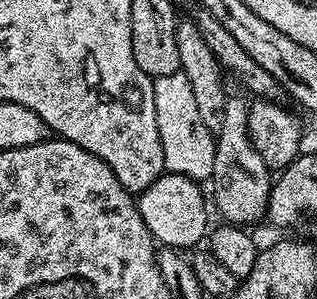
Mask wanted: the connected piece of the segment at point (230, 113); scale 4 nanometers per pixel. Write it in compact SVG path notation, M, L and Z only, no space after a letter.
M227 98L227 110L223 116L223 129L215 132L217 148L215 149L215 165L213 166L213 177L211 186L213 186L213 197L211 193L211 203L222 215L224 222L229 225L250 225L257 223L260 219L266 218L269 210L269 194L273 188L271 182L271 172L269 166L259 157L259 153L251 145L251 137L247 129L247 113L249 112L249 103L246 100Z

